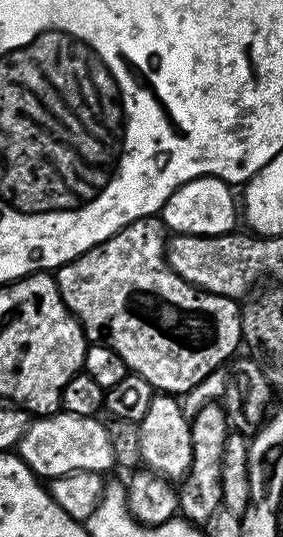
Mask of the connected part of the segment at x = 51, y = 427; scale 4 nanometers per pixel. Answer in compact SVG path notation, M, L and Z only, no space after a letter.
M62 410L54 412L52 416L32 419L17 445L18 455L40 478L68 476L74 472L106 473L106 468L115 460L115 448L111 445L111 436L103 429L101 421L102 419L94 416L78 416Z

